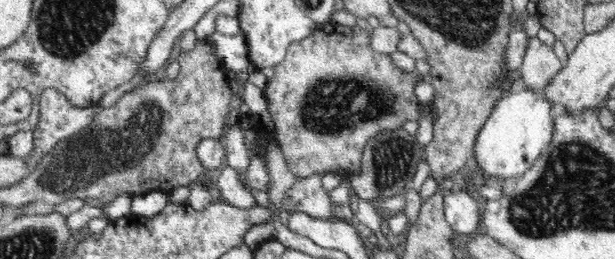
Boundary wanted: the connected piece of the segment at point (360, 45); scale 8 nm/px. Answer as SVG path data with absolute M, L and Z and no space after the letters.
M322 25L310 37L294 43L284 61L274 67L276 75L268 81L266 97L270 101L270 113L276 123L274 139L280 143L290 169L302 179L314 177L316 173L334 173L340 167L348 169L350 175L356 175L362 167L364 149L370 139L386 131L404 129L406 121L422 119L422 107L416 85L424 83L424 75L416 71L404 73L390 55L380 55L374 51L370 29L362 27L340 27L340 25Z

